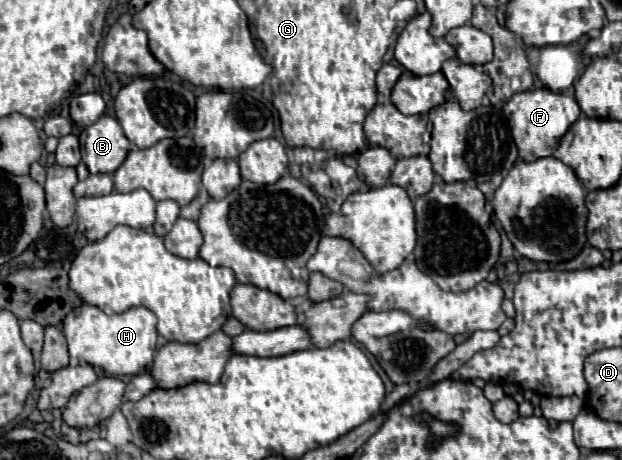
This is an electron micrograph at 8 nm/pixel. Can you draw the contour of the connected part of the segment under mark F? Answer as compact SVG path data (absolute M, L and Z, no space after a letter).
M538 88L538 90L526 90L526 92L514 94L506 102L504 112L510 112L508 124L510 124L510 130L512 130L512 138L518 146L520 158L526 160L526 162L532 162L536 158L552 156L560 138L578 120L580 106L578 106L574 96L552 92L548 88Z

